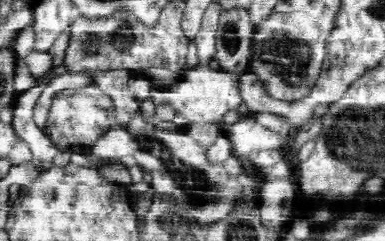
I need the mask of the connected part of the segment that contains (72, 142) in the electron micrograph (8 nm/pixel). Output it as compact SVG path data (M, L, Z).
M91 83L85 87L63 89L51 99L49 115L44 132L50 138L57 151L86 154L99 132L105 131L115 122L114 103L101 92L100 87Z

